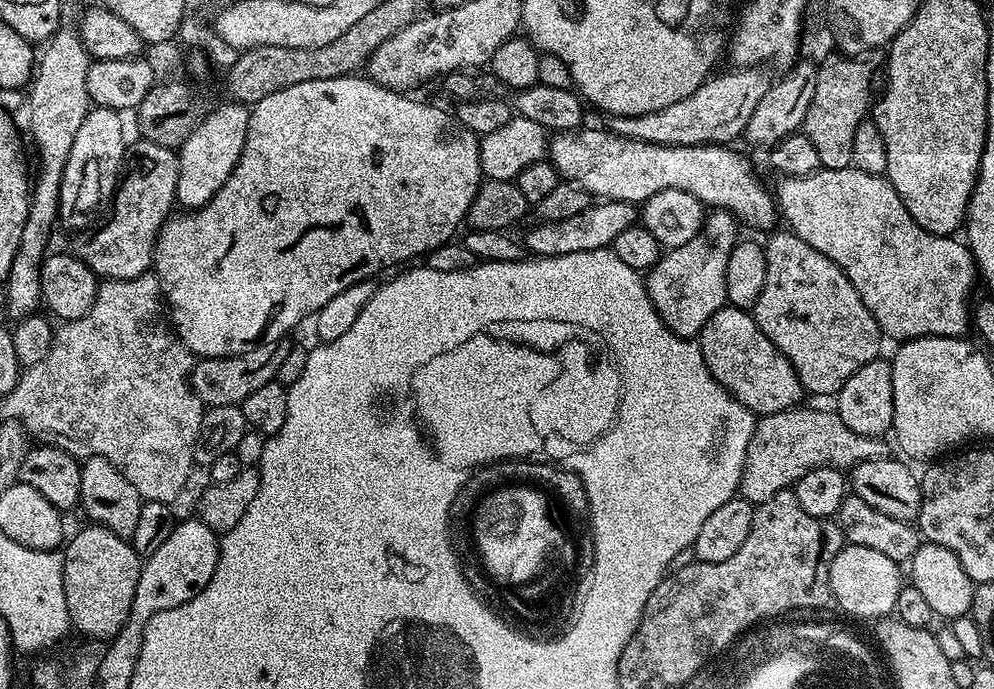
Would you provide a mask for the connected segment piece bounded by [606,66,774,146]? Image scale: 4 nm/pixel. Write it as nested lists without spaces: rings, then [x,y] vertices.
[[[764,66],[731,71],[721,76],[709,76],[698,90],[694,90],[694,94],[686,94],[686,98],[662,110],[637,116],[614,116],[607,121],[606,127],[620,136],[634,138],[638,142],[654,142],[658,146],[731,145],[731,140],[745,135],[750,114],[758,108],[758,102],[762,102],[762,94],[766,94],[774,83],[773,77],[768,77],[769,69]]]

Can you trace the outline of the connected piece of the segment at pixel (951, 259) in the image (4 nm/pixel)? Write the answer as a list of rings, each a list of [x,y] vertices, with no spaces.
[[[820,168],[812,172],[809,176],[785,176],[777,179],[774,195],[776,198],[776,207],[779,215],[784,220],[790,231],[798,238],[802,238],[802,242],[806,242],[810,246],[814,246],[814,250],[818,250],[822,254],[826,254],[826,258],[830,258],[830,262],[834,262],[838,267],[848,275],[850,282],[854,286],[854,290],[858,290],[858,294],[862,298],[862,302],[866,302],[866,310],[870,310],[870,314],[874,314],[874,318],[878,322],[881,333],[885,337],[893,336],[896,342],[905,340],[917,340],[923,336],[958,336],[963,337],[964,332],[970,328],[970,301],[973,299],[972,287],[975,286],[976,280],[978,284],[978,269],[976,260],[972,256],[971,250],[968,249],[967,243],[956,241],[955,235],[939,236],[930,230],[926,230],[922,226],[918,226],[918,222],[914,222],[914,218],[910,218],[910,210],[906,210],[906,206],[902,202],[902,198],[898,198],[898,194],[894,190],[894,186],[884,176],[875,176],[874,174],[866,174],[857,168],[843,168],[842,170],[830,170],[829,168]]]

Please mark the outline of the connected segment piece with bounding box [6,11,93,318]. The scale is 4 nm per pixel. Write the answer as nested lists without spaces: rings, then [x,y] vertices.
[[[65,11],[61,15],[60,27],[43,48],[44,57],[41,60],[39,57],[27,89],[28,128],[32,131],[32,140],[40,155],[40,169],[30,188],[28,217],[26,226],[22,226],[22,242],[18,242],[18,254],[14,254],[14,262],[6,281],[8,312],[12,318],[35,313],[41,303],[40,267],[44,265],[45,255],[49,251],[48,239],[52,236],[52,223],[55,225],[60,215],[62,174],[66,170],[66,158],[70,158],[70,149],[74,146],[74,137],[78,135],[78,129],[82,127],[90,107],[86,70],[90,70],[93,59],[80,37],[77,13],[75,15]]]

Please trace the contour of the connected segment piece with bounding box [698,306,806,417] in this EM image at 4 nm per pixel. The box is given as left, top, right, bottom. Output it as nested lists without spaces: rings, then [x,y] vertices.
[[[731,306],[718,309],[714,318],[710,318],[710,322],[706,322],[706,326],[702,326],[698,343],[702,350],[702,358],[706,362],[710,374],[714,374],[717,382],[738,403],[746,406],[751,412],[755,412],[757,417],[778,414],[784,412],[787,408],[795,408],[803,401],[800,399],[805,399],[806,393],[804,387],[800,385],[800,379],[794,370],[794,366],[777,350],[774,342],[770,342],[770,338],[766,338],[766,334],[762,334],[762,330],[756,324],[755,315],[749,314],[745,309]]]

